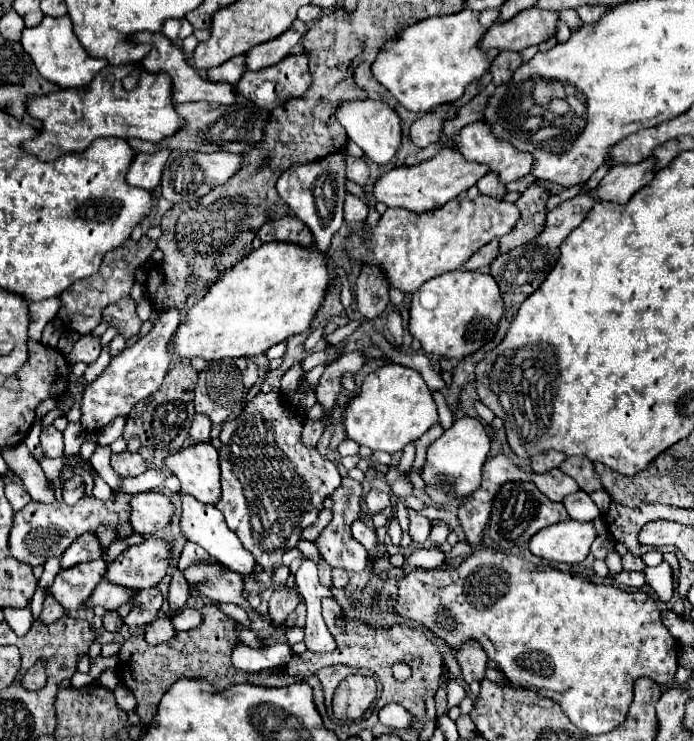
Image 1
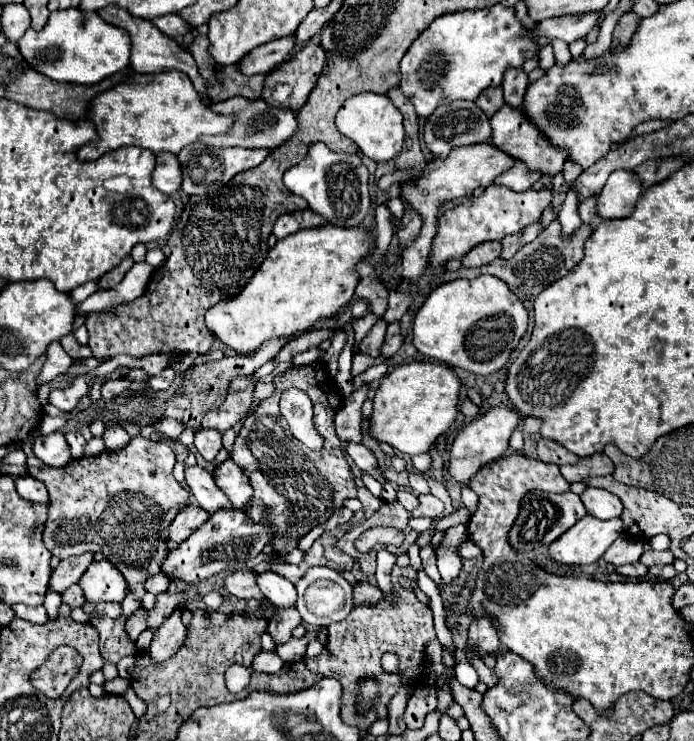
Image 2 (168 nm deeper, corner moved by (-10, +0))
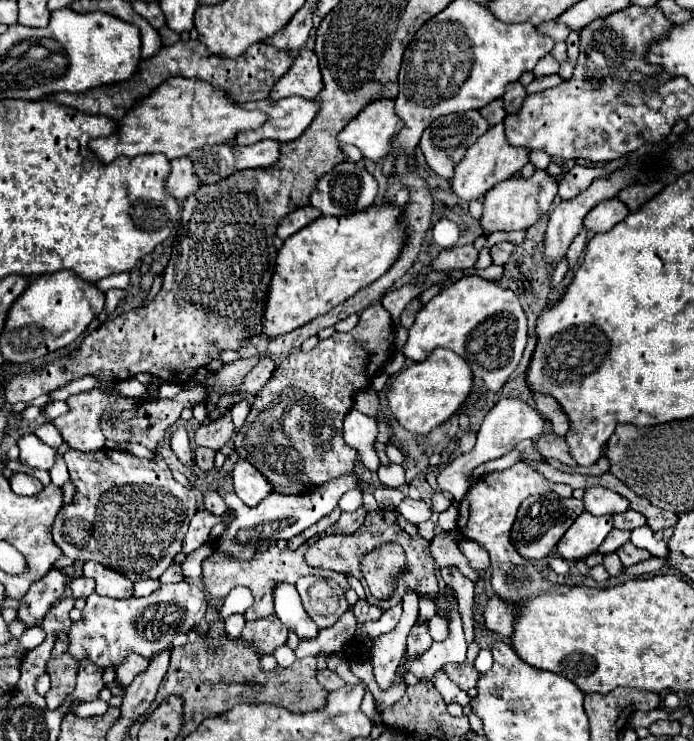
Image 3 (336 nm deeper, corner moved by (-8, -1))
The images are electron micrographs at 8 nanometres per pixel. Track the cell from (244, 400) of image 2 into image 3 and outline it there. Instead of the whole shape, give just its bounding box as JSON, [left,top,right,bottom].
[194,414,234,452]

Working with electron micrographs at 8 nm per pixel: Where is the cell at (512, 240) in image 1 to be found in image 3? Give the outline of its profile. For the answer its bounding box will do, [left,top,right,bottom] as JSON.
[490,242,516,266]

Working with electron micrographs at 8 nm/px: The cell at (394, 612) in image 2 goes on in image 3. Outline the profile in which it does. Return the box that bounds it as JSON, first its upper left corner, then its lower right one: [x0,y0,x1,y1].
[318,670,344,692]

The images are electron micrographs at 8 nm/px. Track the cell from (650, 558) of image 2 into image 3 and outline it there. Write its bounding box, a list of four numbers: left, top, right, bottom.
[616,542,650,566]

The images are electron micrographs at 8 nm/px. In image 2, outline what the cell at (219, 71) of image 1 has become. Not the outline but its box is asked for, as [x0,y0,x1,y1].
[238,37,294,75]

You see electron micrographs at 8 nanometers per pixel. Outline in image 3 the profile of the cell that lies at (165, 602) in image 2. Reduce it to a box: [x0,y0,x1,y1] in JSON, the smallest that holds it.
[68,580,208,670]

